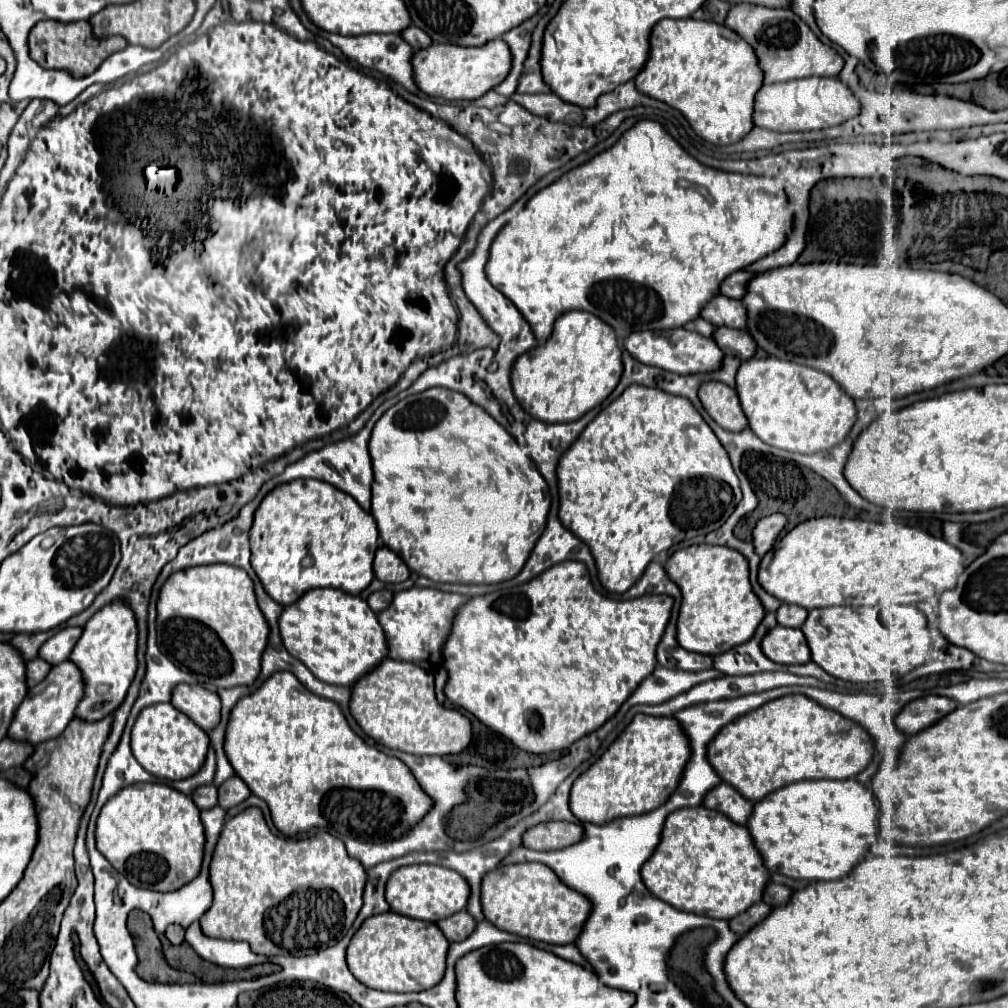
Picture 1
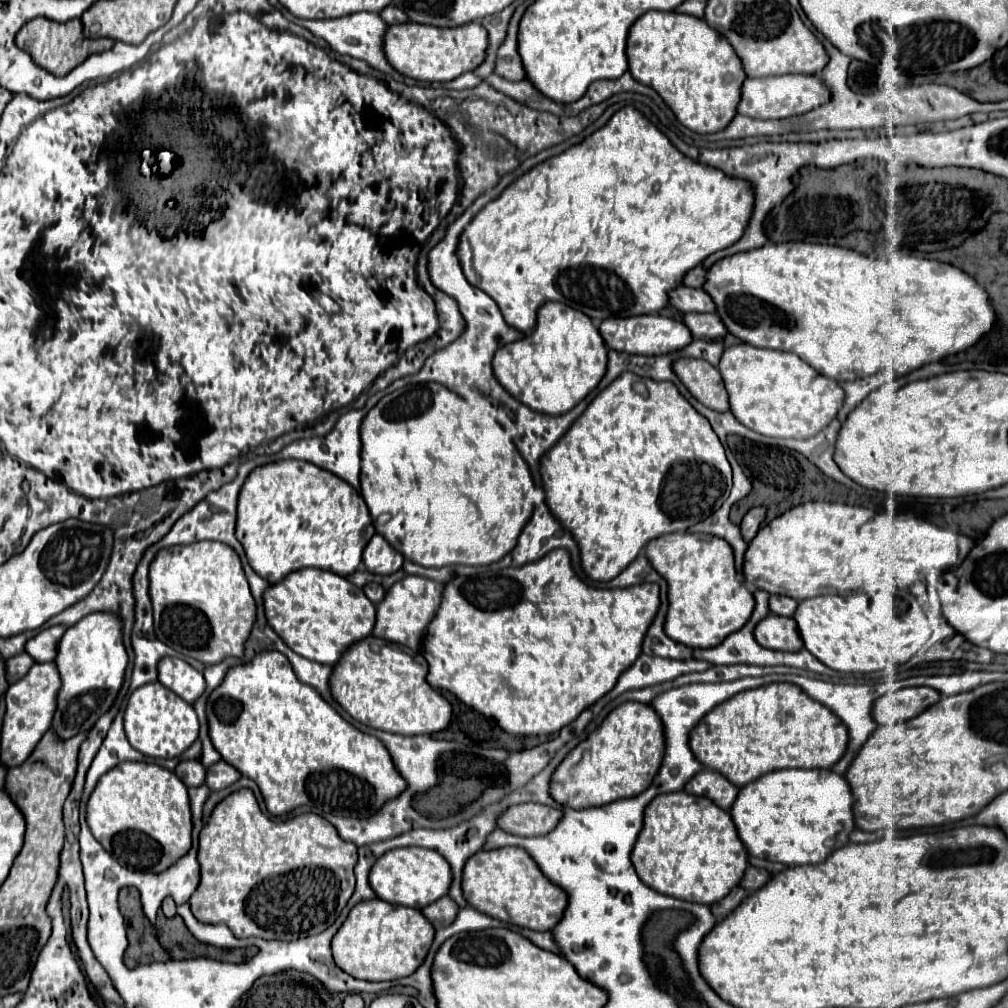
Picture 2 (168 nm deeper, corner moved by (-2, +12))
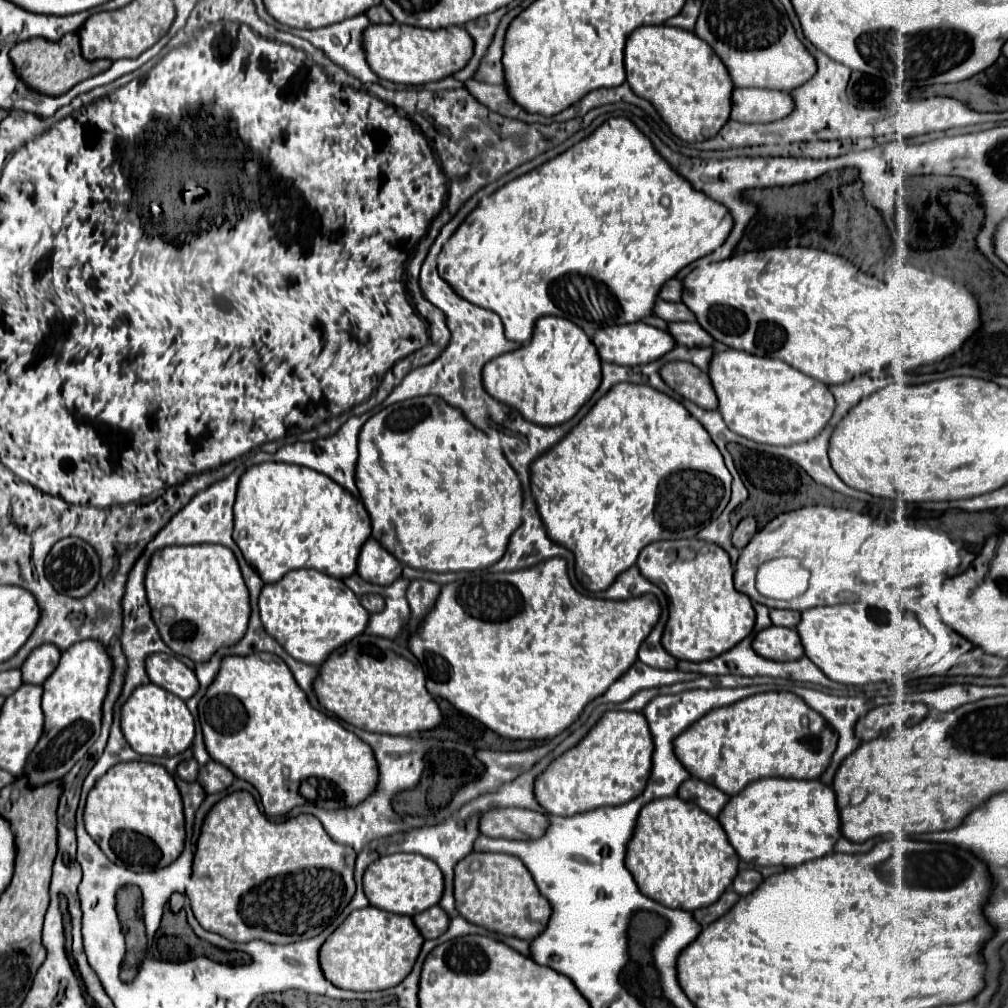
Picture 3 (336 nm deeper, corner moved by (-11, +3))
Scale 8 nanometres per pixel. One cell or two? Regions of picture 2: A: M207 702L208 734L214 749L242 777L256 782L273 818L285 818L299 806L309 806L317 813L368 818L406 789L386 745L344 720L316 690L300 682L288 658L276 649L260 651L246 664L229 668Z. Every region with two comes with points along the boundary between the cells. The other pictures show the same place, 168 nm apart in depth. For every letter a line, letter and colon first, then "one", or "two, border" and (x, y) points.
A: one

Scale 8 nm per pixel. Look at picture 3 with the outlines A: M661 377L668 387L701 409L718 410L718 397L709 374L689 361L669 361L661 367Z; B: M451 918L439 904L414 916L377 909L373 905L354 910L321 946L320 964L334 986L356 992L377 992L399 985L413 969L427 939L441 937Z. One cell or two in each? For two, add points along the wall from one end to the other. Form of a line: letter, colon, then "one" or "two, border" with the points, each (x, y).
A: one
B: two, border (412, 916), (413, 924), (425, 939)

